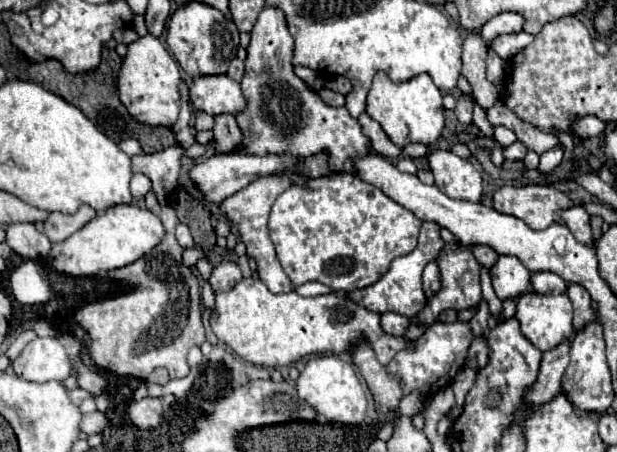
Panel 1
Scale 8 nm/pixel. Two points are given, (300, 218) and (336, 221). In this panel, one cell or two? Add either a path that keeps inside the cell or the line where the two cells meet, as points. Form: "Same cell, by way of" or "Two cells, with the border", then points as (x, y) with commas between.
Same cell, by way of (317, 217)

